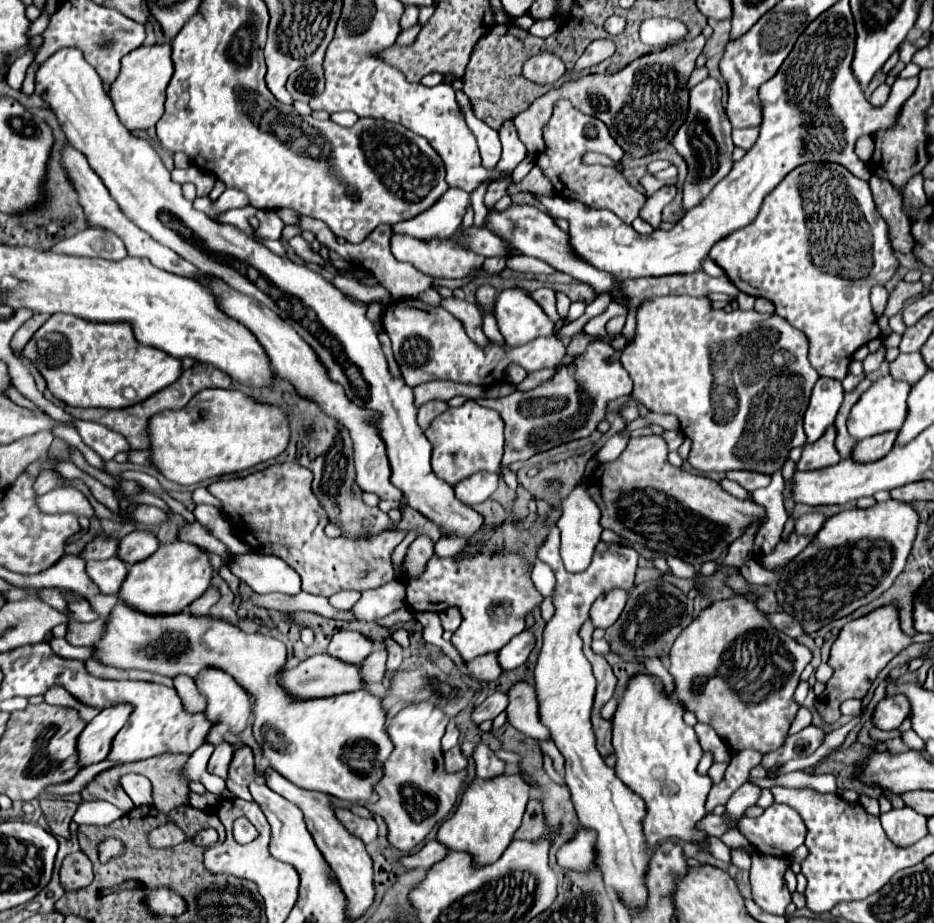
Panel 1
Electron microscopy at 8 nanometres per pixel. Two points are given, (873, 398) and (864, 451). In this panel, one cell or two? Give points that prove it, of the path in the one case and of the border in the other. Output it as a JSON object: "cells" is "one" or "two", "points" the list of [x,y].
{"cells":"two","points":[[858,441],[864,440],[865,438],[870,438],[871,436],[875,436],[875,434],[882,434],[883,432],[888,432],[891,430],[899,430]]}

